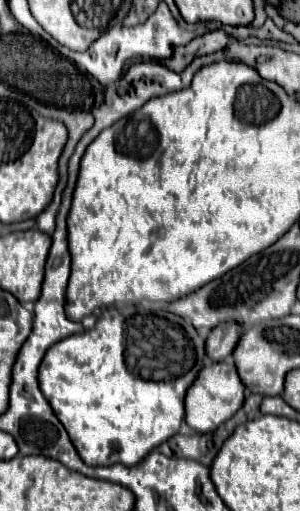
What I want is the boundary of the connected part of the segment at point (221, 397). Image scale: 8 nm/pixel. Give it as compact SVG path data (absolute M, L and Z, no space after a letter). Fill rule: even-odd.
M233 359L213 363L211 367L205 367L203 373L199 373L199 377L195 379L195 385L191 385L191 389L187 393L185 421L197 433L215 431L219 425L223 425L227 419L231 419L241 409L243 401L245 401L245 385L239 379Z

